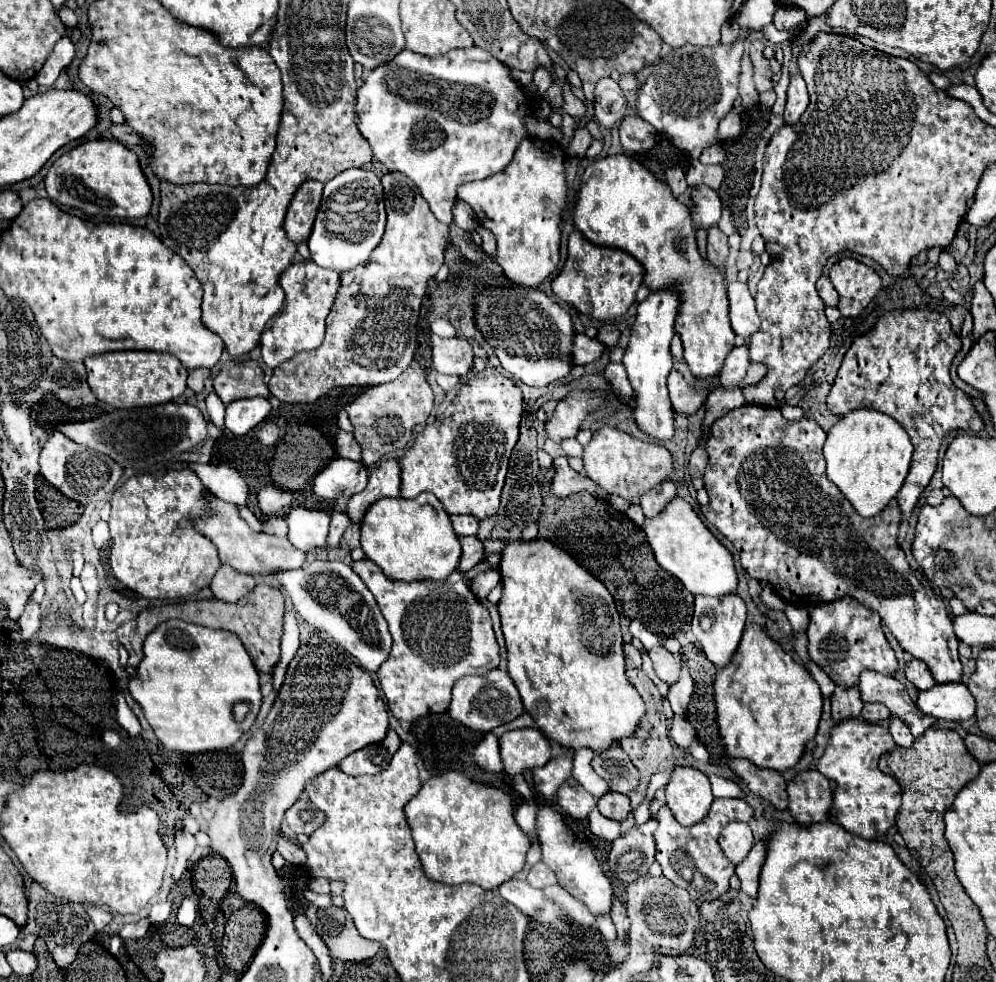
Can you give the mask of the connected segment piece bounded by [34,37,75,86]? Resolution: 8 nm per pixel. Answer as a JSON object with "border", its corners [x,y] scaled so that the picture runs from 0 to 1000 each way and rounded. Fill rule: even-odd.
{"border":[[[61,38],[51,56],[34,80],[40,88],[51,88],[75,57],[75,48],[71,38]]]}

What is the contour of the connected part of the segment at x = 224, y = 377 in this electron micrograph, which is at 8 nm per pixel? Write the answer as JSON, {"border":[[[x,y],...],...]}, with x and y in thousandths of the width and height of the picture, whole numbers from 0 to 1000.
{"border":[[[228,368],[218,380],[214,394],[226,412],[244,404],[270,406],[272,402],[264,388],[264,376],[258,368]]]}

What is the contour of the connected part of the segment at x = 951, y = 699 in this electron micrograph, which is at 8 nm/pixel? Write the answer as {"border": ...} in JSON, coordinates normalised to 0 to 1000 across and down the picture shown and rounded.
{"border":[[[941,696],[939,700],[925,704],[921,712],[923,724],[939,732],[967,734],[979,728],[979,712],[969,696]]]}

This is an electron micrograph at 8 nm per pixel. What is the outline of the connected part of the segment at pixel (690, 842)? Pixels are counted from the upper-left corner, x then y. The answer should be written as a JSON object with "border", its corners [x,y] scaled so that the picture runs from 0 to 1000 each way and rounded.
{"border":[[[716,814],[712,830],[694,842],[684,842],[680,834],[676,834],[676,828],[672,826],[670,820],[662,824],[658,830],[662,842],[658,846],[658,858],[660,858],[660,879],[666,883],[666,891],[676,897],[680,903],[686,903],[694,909],[694,913],[704,913],[698,915],[698,920],[706,918],[716,918],[722,915],[726,909],[732,907],[732,893],[738,889],[736,879],[726,871],[722,865],[720,852],[724,844],[736,836],[744,836],[744,830],[756,830],[756,822],[746,816],[746,814]]]}

